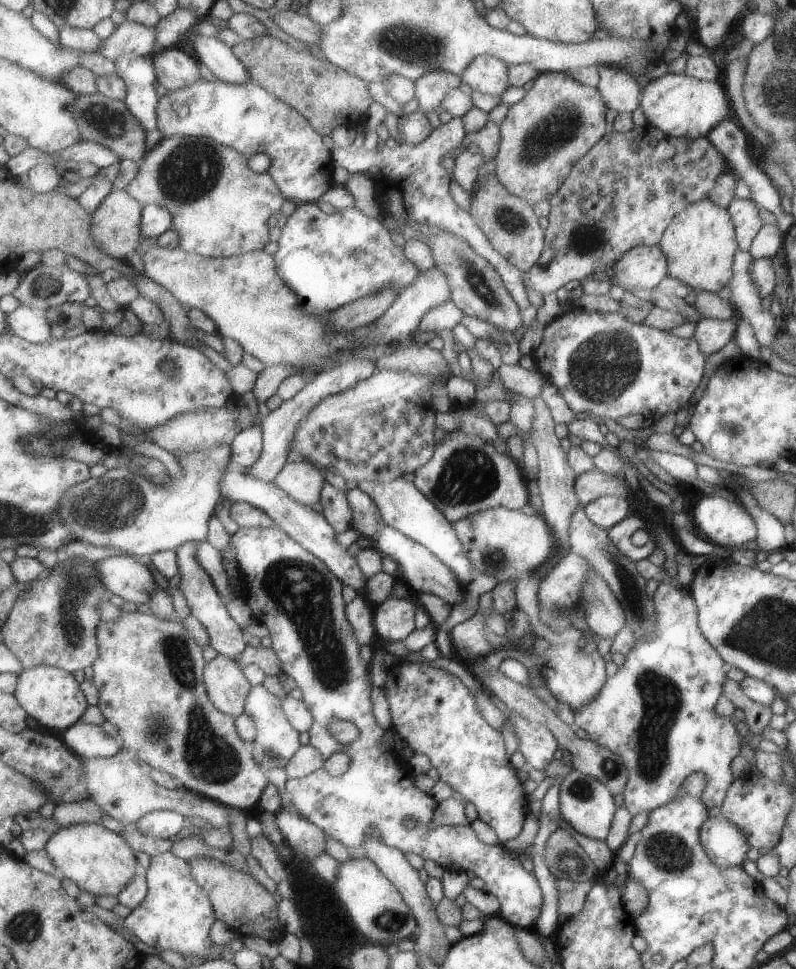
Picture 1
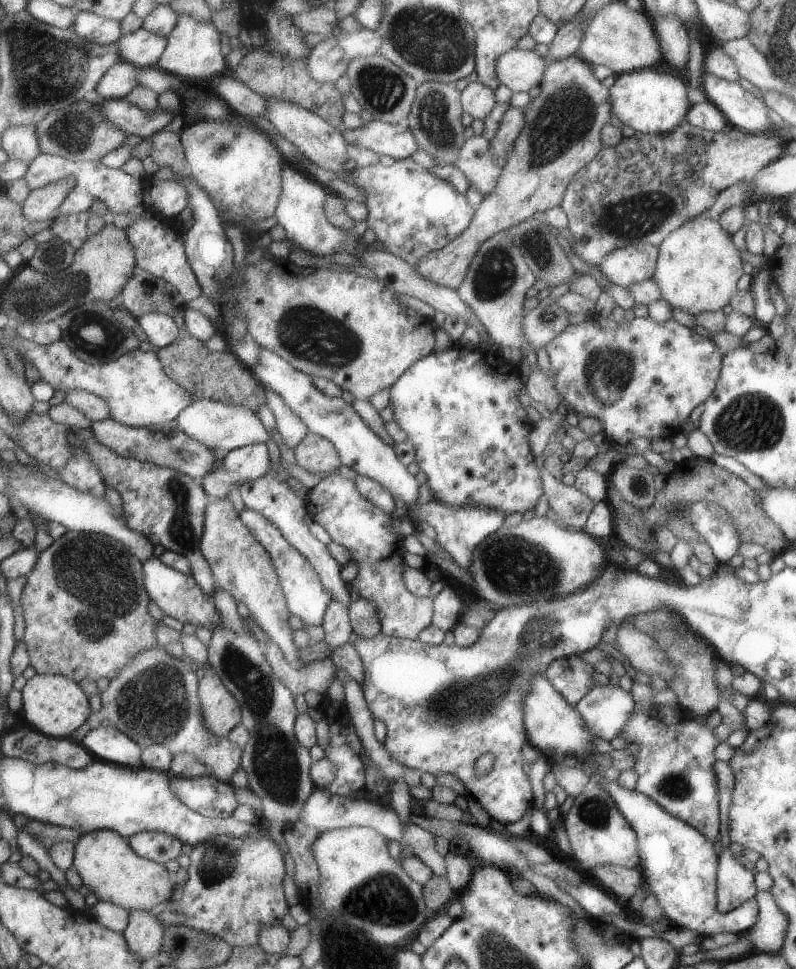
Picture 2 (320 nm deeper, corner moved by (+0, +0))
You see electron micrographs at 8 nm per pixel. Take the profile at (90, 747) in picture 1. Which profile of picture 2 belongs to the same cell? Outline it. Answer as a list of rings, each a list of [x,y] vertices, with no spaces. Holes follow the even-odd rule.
[[[113,724],[91,729],[82,740],[96,760],[143,769],[144,748]]]

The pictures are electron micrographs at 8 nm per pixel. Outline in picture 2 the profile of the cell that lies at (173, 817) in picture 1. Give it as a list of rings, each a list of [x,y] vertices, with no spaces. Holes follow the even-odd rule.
[[[143,831],[131,836],[129,841],[135,852],[161,864],[177,860],[182,855],[184,844],[177,837],[161,831]]]

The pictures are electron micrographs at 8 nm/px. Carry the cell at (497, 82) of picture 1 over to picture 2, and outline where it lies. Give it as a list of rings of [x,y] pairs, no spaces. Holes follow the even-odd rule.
[[[515,48],[497,57],[496,75],[512,93],[527,92],[541,82],[546,64],[547,60],[534,51]]]

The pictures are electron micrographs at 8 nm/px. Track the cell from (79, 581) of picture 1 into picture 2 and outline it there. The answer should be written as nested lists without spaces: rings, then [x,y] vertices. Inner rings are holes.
[[[68,530],[40,554],[22,589],[23,639],[31,665],[39,675],[65,675],[77,682],[85,678],[94,681],[108,678],[112,681],[138,653],[161,645],[156,635],[159,621],[151,616],[149,610],[153,601],[145,584],[144,562],[127,547],[103,533]]]

